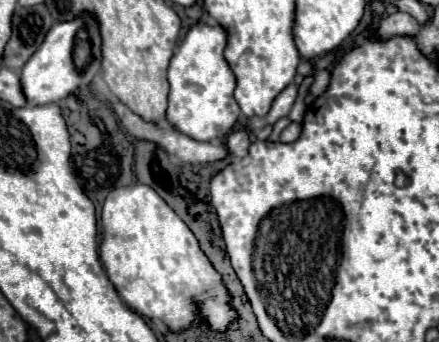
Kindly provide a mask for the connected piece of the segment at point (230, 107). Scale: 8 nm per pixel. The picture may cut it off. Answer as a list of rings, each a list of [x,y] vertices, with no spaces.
[[[198,23],[188,31],[168,67],[170,95],[166,119],[178,133],[196,141],[216,141],[218,137],[224,137],[240,117],[240,107],[232,97],[236,79],[222,55],[224,47],[226,31],[222,27]]]

